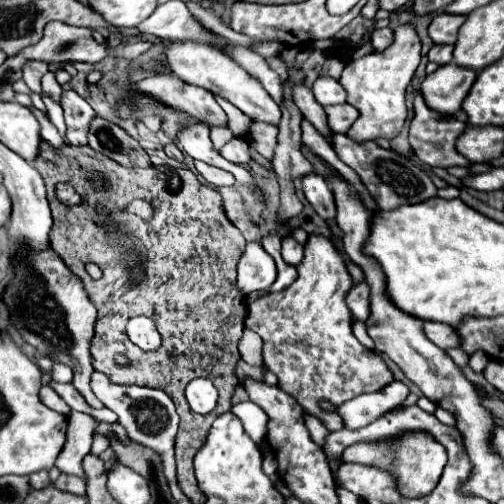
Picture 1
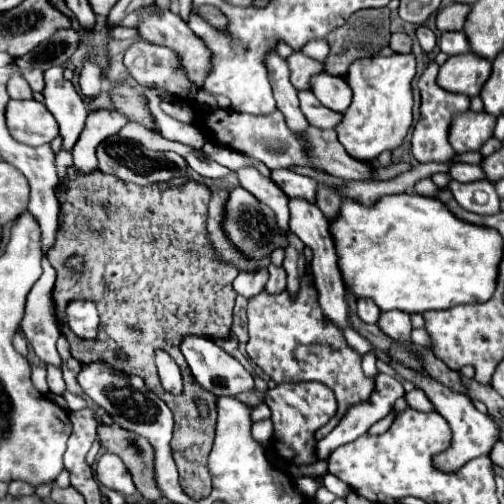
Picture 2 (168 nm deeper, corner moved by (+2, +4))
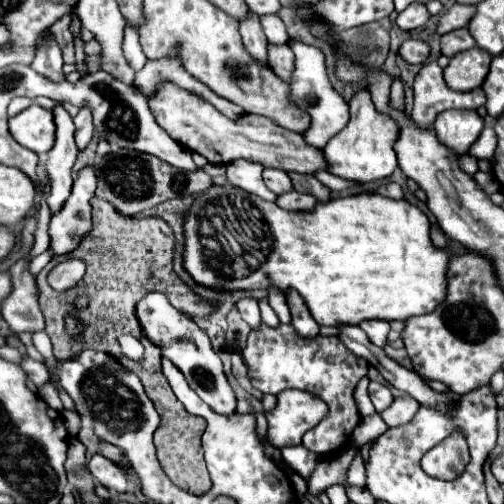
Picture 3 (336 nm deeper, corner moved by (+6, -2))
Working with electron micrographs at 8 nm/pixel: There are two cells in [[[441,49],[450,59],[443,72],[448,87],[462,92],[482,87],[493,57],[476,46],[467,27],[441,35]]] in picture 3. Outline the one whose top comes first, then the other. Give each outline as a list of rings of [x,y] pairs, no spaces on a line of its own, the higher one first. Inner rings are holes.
[[[467,27],[459,28],[441,35],[441,54],[445,57],[452,57],[458,52],[465,52],[466,49],[474,48],[476,43],[470,35]]]
[[[474,46],[465,52],[458,52],[449,59],[450,63],[443,72],[446,85],[467,92],[482,87],[493,57],[486,50]]]

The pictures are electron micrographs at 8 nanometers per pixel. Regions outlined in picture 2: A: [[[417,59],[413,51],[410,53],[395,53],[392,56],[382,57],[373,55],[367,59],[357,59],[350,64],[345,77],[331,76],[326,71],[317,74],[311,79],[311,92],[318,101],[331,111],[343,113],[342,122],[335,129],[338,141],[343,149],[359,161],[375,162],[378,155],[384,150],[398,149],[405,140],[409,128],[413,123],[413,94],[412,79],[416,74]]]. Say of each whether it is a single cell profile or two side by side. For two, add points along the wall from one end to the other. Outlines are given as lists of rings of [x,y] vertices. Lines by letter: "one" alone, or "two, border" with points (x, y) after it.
A: two, border (345, 77), (345, 81), (349, 85), (352, 94), (351, 101), (343, 112)

